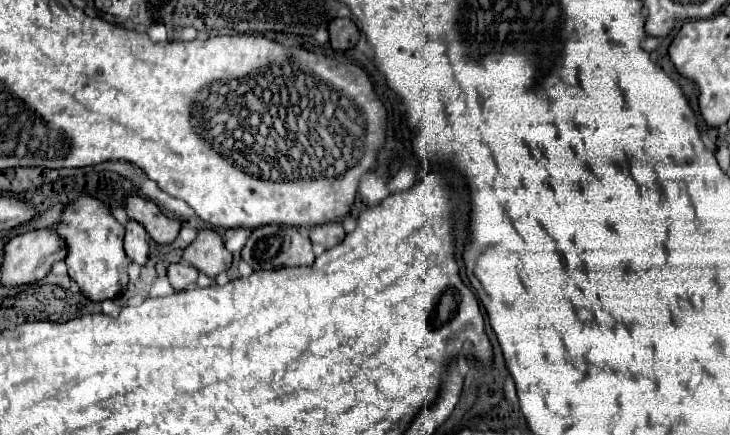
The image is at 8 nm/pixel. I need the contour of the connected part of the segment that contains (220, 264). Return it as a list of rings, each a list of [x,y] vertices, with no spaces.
[[[199,230],[195,242],[183,250],[183,260],[209,278],[215,278],[219,272],[229,270],[231,266],[231,254],[215,230]]]

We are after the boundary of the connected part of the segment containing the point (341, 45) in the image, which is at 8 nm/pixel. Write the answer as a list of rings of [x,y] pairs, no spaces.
[[[333,18],[329,22],[329,44],[333,50],[349,50],[357,44],[361,32],[351,18]]]

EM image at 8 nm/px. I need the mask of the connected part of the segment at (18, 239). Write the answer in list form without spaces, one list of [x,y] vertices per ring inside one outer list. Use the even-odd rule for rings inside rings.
[[[49,228],[19,234],[5,244],[5,260],[1,266],[1,272],[3,272],[1,284],[3,286],[21,286],[21,284],[37,282],[51,272],[51,266],[55,262],[65,260],[65,256],[67,256],[65,240],[57,232],[51,232]]]

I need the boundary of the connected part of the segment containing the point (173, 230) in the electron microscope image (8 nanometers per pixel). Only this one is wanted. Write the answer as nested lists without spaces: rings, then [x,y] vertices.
[[[133,194],[133,196],[125,198],[123,206],[125,206],[127,218],[139,222],[155,242],[169,244],[177,238],[181,222],[167,218],[155,202],[147,200],[139,194]]]

